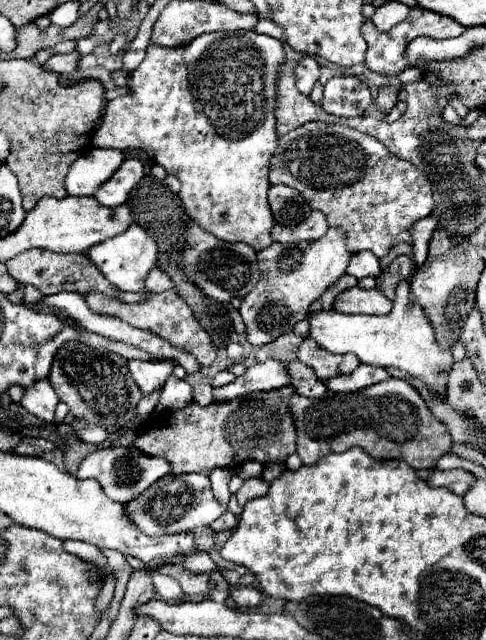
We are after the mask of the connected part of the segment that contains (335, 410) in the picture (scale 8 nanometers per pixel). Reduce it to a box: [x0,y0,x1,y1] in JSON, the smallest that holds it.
[288,377,452,469]

